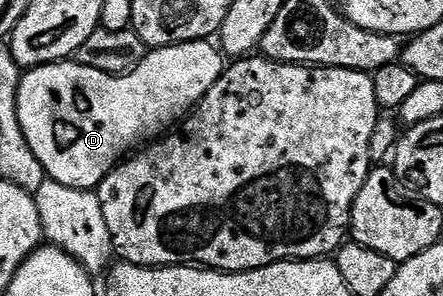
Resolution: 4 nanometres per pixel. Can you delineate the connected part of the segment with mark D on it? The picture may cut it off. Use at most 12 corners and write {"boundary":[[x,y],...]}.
{"boundary":[[209,41],[134,71],[22,74],[17,116],[48,178],[100,187],[180,124],[227,63]]}

